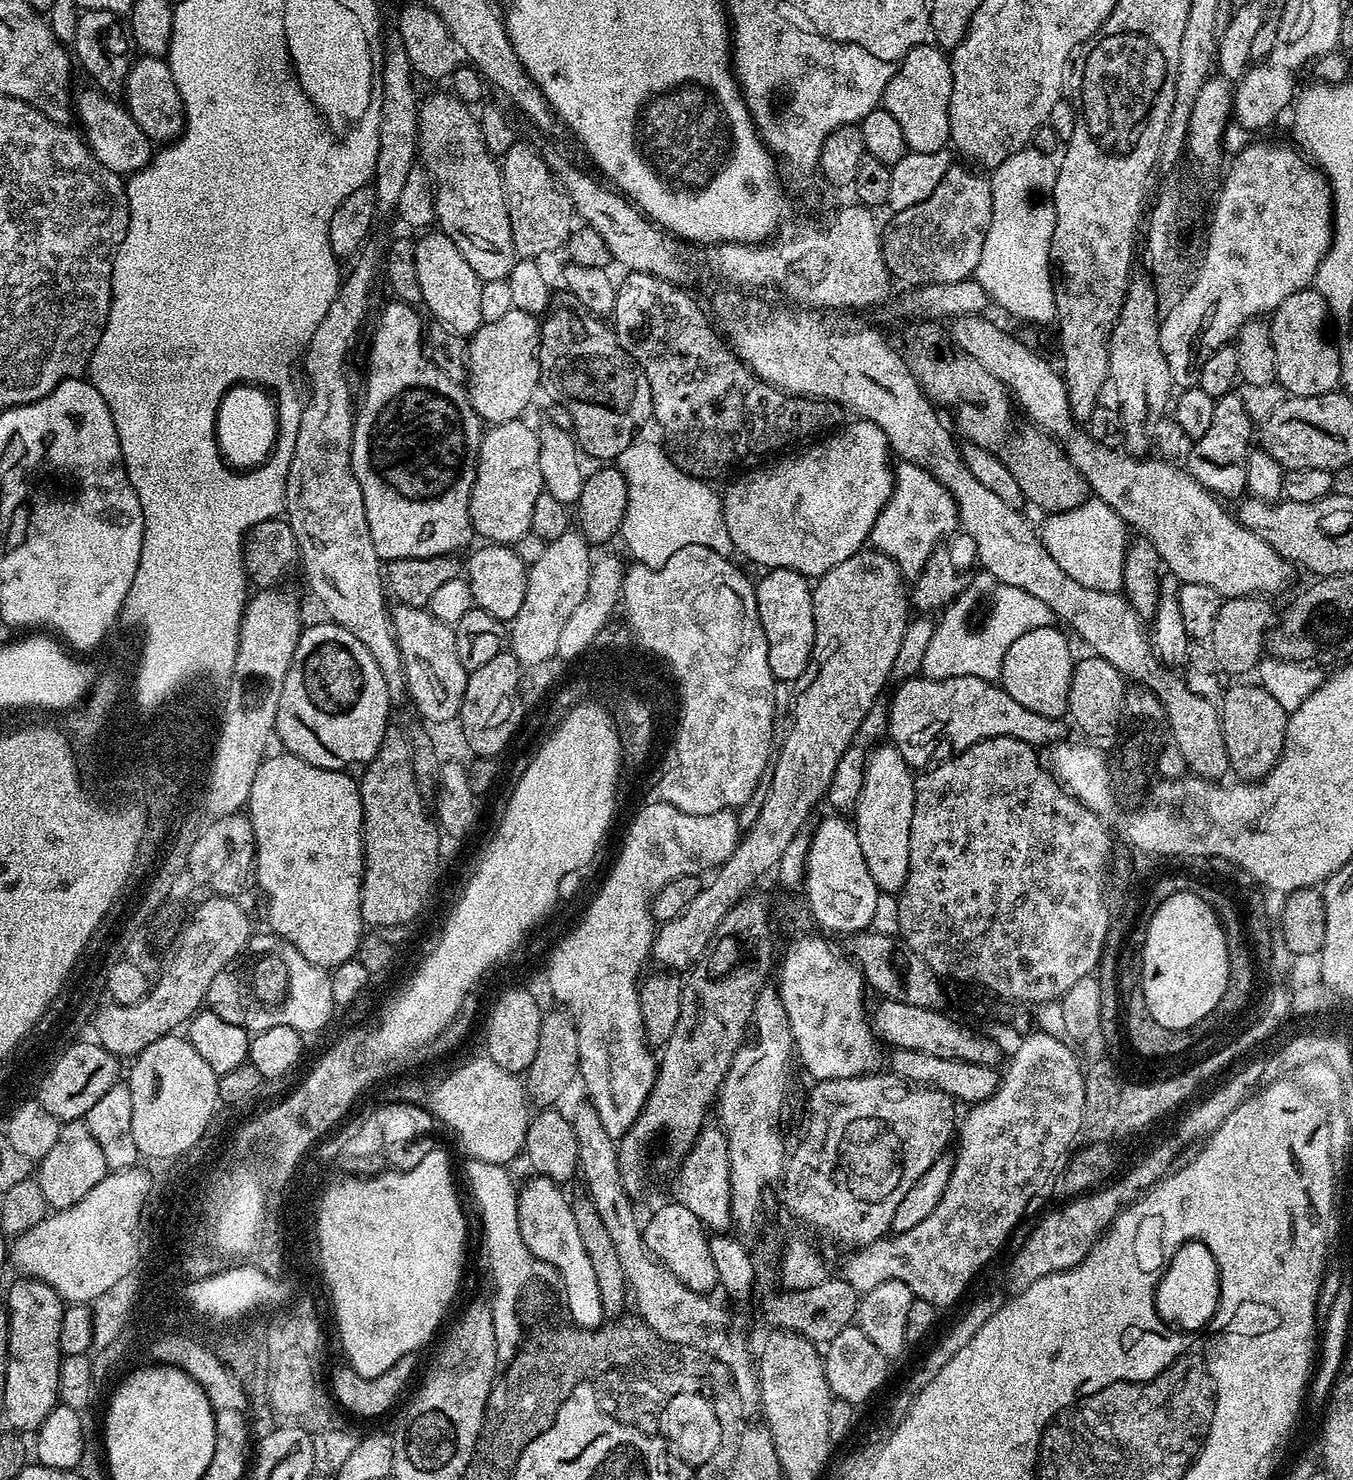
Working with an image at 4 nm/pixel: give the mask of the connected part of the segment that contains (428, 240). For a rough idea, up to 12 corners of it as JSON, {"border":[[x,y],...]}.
{"border":[[445,232],[416,240],[422,304],[465,338],[485,323],[480,277]]}

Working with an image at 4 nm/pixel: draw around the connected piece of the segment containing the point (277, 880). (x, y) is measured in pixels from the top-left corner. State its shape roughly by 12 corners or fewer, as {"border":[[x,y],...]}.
{"border":[[265,755],[246,815],[269,929],[357,955],[360,785]]}

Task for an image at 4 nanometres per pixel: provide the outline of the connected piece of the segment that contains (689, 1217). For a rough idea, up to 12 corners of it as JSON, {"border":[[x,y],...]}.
{"border":[[664,1204],[642,1231],[648,1251],[690,1290],[717,1287],[709,1233]]}

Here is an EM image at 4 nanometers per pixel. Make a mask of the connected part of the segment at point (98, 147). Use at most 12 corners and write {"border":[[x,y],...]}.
{"border":[[88,86],[74,100],[88,149],[112,172],[151,164],[127,107]]}

